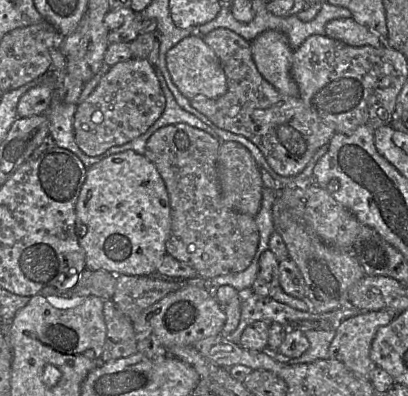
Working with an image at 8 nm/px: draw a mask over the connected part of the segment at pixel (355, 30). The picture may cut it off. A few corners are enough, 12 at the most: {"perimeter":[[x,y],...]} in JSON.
{"perimeter":[[353,18],[329,21],[326,36],[381,47],[385,39]]}

